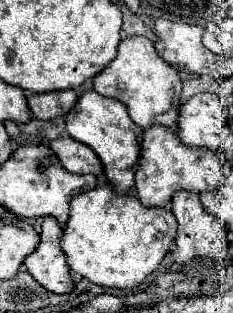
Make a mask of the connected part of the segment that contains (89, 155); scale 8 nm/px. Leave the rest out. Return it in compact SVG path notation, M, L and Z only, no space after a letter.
M72 137L66 139L56 139L50 143L52 151L60 157L62 167L66 171L74 171L78 175L84 173L92 173L96 177L100 177L104 173L102 169L102 161L98 159L98 155L84 143L74 141Z

